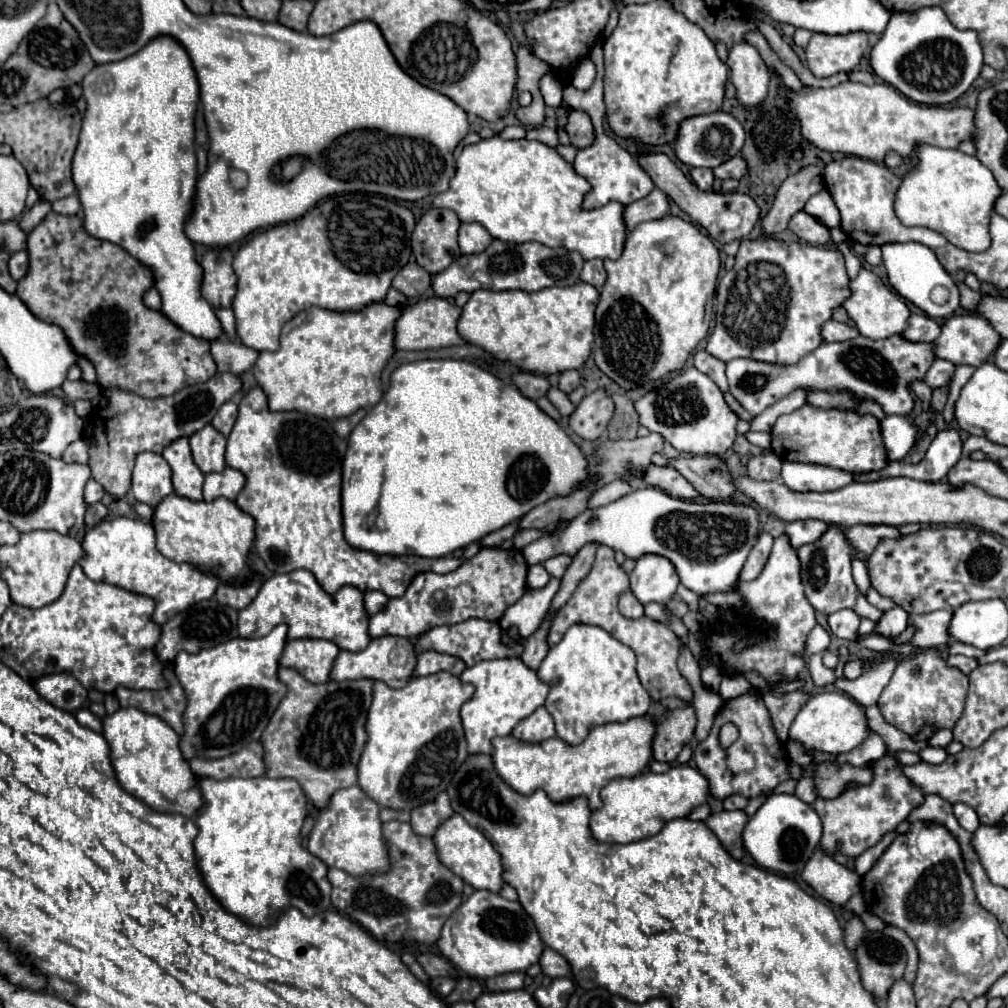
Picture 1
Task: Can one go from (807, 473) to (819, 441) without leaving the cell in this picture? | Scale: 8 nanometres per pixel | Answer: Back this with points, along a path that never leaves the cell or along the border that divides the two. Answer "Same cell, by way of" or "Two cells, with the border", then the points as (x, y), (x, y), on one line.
Two cells, with the border (782, 461), (795, 461), (811, 464), (820, 464), (823, 466), (838, 468), (839, 470), (846, 470), (847, 472), (850, 472), (854, 475)

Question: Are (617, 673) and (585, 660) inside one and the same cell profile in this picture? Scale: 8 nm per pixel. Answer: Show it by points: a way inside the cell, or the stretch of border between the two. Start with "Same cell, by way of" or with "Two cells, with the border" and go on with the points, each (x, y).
Same cell, by way of (601, 666)

